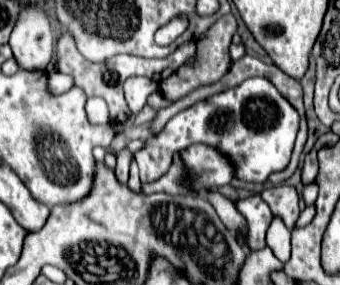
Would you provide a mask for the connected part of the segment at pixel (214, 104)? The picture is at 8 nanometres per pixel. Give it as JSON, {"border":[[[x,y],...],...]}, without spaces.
{"border":[[[252,77],[240,87],[212,95],[178,115],[174,115],[160,135],[148,139],[148,147],[136,153],[142,183],[156,181],[176,151],[182,151],[194,143],[208,143],[218,147],[236,163],[236,177],[252,183],[264,183],[270,173],[282,171],[290,163],[290,153],[298,133],[300,115],[288,99],[264,77]]]}

